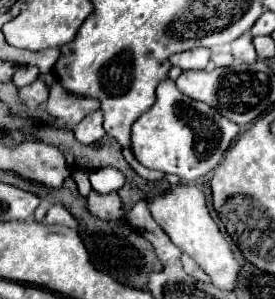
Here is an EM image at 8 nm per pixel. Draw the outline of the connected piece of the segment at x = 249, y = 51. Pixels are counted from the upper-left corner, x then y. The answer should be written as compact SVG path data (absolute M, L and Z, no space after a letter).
M245 32L243 36L239 36L235 42L233 42L233 56L239 60L239 62L255 62L257 60L257 54L255 54L255 48L251 44L251 34Z

